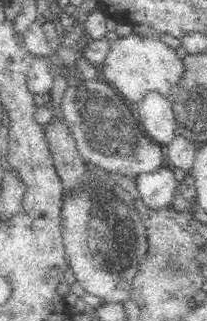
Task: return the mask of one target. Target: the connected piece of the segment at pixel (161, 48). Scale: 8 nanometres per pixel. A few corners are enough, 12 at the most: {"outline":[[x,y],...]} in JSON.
{"outline":[[151,31],[112,41],[101,78],[134,105],[186,73]]}

